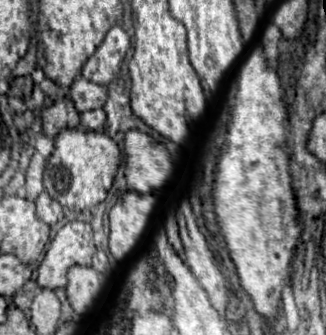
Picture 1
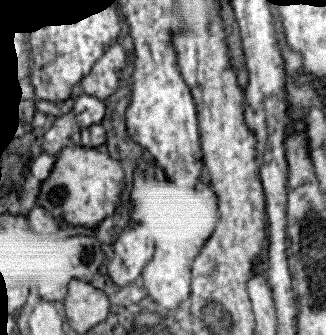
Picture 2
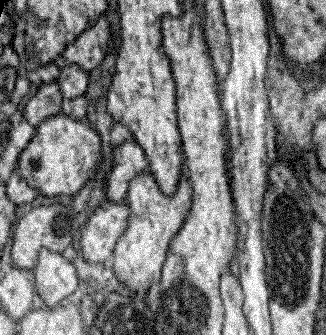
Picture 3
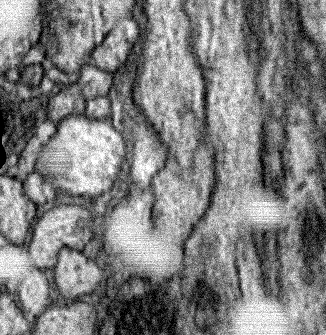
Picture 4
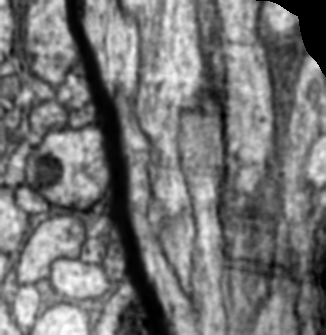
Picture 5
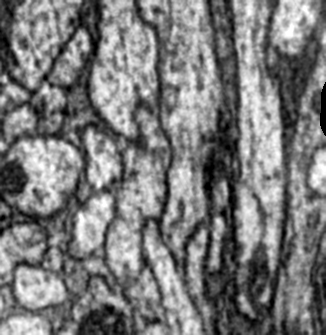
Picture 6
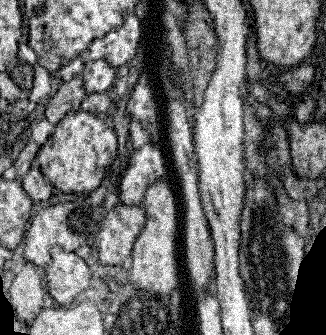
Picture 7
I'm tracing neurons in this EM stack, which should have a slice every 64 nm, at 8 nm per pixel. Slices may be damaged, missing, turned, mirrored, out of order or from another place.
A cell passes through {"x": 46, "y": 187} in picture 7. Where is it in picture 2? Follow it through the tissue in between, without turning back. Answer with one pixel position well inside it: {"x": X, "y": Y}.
{"x": 41, "y": 223}

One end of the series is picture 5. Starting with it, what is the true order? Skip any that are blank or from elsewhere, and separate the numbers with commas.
5, 6, 1, 4, 2, 3, 7

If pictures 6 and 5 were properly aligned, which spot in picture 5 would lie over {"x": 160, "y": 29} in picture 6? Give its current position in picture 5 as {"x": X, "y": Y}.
{"x": 141, "y": 29}

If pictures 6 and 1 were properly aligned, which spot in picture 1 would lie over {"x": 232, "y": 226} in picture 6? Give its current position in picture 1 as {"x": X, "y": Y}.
{"x": 212, "y": 184}

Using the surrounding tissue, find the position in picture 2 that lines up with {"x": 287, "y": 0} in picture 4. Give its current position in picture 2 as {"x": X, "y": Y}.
{"x": 271, "y": 12}

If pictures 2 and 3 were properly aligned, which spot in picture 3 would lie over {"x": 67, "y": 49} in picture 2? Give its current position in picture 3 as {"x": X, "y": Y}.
{"x": 52, "y": 19}

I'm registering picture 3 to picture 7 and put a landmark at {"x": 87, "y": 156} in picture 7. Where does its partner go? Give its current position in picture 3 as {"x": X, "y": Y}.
{"x": 71, "y": 158}

